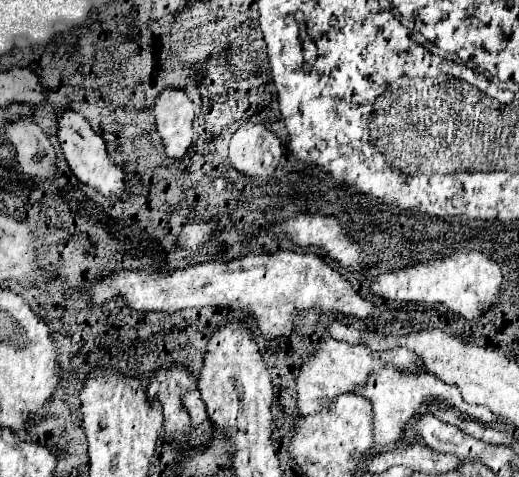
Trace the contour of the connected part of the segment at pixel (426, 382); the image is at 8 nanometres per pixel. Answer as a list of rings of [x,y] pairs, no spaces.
[[[386,363],[378,373],[372,373],[368,377],[366,385],[354,389],[354,395],[368,399],[372,405],[372,411],[374,411],[374,443],[378,449],[394,449],[394,445],[404,439],[404,427],[410,421],[410,413],[424,413],[426,405],[430,405],[432,401],[436,401],[438,405],[460,409],[462,415],[466,415],[474,421],[480,421],[480,423],[486,423],[486,425],[498,423],[494,413],[490,413],[486,407],[464,403],[460,391],[454,385],[440,381],[432,373],[414,375],[414,373],[410,373],[410,369],[402,369],[402,367],[396,367],[392,363]]]

